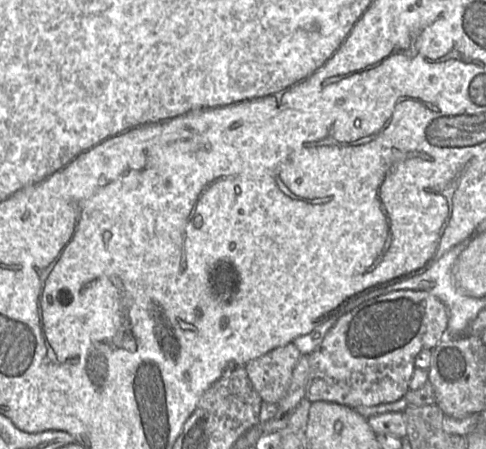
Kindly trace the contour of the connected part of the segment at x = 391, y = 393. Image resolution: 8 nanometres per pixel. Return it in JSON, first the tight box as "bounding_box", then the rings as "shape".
{"bounding_box":[305,290,447,408],"shape":[[[399,290],[380,295],[356,307],[338,319],[317,349],[309,356],[309,374],[305,398],[350,408],[393,403],[403,398],[415,369],[415,358],[423,349],[432,350],[447,336],[446,306],[432,294],[421,290]]]}

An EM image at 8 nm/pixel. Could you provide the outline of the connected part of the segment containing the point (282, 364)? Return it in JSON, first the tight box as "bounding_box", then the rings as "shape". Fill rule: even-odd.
{"bounding_box":[244,342,300,404],"shape":[[[291,342],[248,362],[244,367],[262,402],[278,404],[290,385],[300,351]]]}

